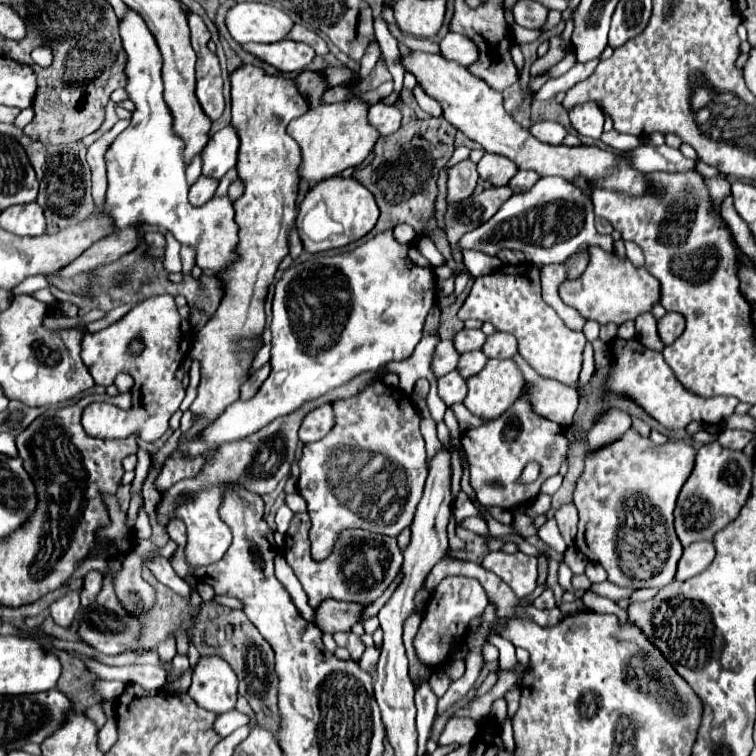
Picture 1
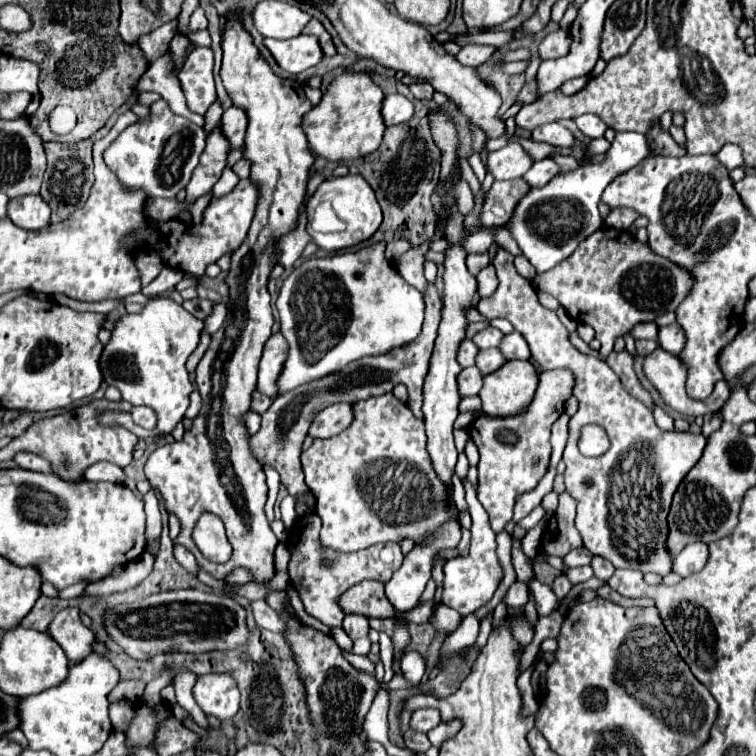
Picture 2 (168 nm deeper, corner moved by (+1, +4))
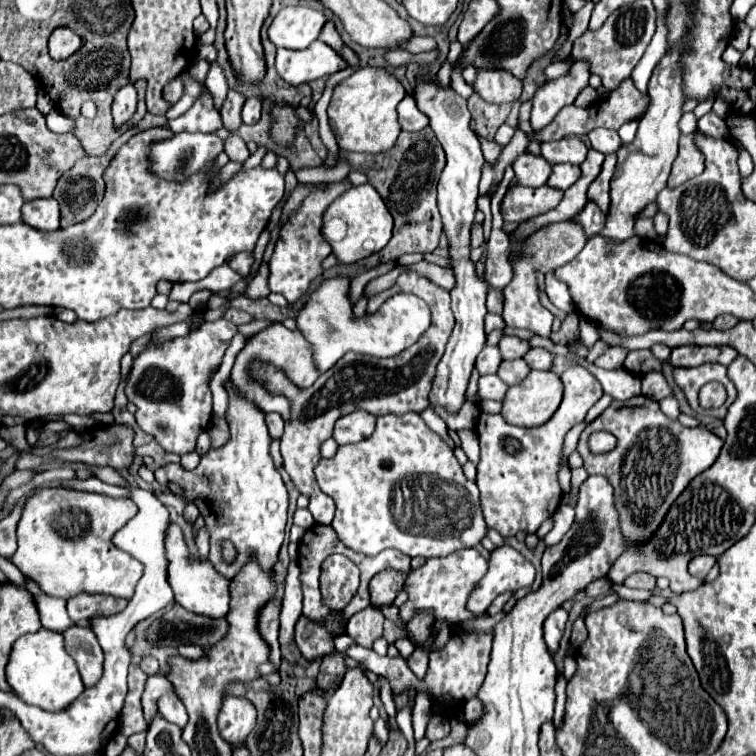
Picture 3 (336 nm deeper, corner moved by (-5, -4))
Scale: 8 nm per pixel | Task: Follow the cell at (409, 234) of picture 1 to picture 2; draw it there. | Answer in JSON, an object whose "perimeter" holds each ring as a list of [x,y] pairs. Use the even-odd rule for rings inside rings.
{"perimeter":[[[398,239],[398,241],[392,241],[386,245],[386,261],[394,261],[398,259],[402,253],[406,253],[412,245],[406,241],[406,239]]]}

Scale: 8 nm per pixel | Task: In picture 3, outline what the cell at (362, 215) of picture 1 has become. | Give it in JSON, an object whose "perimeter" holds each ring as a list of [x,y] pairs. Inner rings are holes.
{"perimeter":[[[370,183],[358,185],[358,187],[350,187],[348,191],[344,191],[342,195],[338,195],[334,199],[334,203],[326,209],[324,213],[324,221],[332,219],[332,217],[340,217],[348,223],[348,233],[342,241],[330,241],[332,253],[336,255],[336,259],[340,263],[356,263],[376,251],[380,251],[392,235],[392,215],[388,213],[382,197],[374,191],[374,187]]]}

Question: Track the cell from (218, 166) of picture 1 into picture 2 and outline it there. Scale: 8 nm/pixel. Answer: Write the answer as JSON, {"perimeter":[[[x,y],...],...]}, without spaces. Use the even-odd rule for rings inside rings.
{"perimeter":[[[236,105],[228,107],[222,115],[222,131],[228,137],[232,149],[238,149],[244,143],[244,135],[246,135],[246,111],[238,109]]]}

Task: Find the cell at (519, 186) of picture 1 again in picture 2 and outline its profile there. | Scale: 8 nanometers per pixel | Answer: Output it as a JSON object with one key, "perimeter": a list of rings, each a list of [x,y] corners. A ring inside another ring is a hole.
{"perimeter":[[[542,159],[534,163],[534,167],[524,175],[524,179],[530,183],[530,187],[544,187],[558,173],[560,167],[554,163],[554,159]]]}

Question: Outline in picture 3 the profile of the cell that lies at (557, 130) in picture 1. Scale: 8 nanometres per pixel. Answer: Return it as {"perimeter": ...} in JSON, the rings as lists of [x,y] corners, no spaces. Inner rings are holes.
{"perimeter":[[[564,137],[560,141],[542,143],[542,155],[550,165],[572,163],[580,165],[586,159],[586,145],[578,137]]]}

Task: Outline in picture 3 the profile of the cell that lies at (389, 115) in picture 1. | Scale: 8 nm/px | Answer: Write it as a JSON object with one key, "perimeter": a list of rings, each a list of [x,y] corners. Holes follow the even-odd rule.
{"perimeter":[[[404,97],[398,103],[398,121],[402,131],[420,131],[428,125],[428,117],[416,107],[414,97]]]}

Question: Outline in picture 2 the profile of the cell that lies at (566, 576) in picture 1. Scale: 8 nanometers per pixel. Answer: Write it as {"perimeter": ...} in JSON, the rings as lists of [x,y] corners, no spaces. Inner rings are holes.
{"perimeter":[[[585,547],[572,550],[564,558],[563,562],[568,568],[589,565],[594,555]]]}

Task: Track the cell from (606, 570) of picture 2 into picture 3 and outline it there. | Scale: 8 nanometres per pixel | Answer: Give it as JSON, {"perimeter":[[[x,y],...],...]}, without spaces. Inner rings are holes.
{"perimeter":[[[634,573],[634,575],[628,575],[624,579],[624,585],[626,587],[636,587],[636,589],[652,589],[656,585],[656,579],[648,573]]]}

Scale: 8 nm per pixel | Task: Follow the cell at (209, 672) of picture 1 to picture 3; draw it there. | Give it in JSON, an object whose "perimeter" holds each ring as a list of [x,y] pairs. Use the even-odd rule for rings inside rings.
{"perimeter":[[[226,695],[218,711],[218,729],[220,735],[234,745],[242,745],[246,735],[256,725],[256,709],[246,697]]]}

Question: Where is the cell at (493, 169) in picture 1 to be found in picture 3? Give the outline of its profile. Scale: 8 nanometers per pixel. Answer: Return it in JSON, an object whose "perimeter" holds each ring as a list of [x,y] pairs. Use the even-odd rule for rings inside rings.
{"perimeter":[[[526,151],[524,155],[518,155],[518,159],[512,163],[512,169],[514,169],[514,177],[518,185],[542,187],[548,179],[552,165],[546,159],[536,157]]]}

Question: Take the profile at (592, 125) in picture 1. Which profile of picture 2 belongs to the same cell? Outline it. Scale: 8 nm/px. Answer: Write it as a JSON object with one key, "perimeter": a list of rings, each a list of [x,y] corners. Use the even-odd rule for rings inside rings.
{"perimeter":[[[580,115],[578,119],[574,119],[576,121],[576,125],[578,125],[578,129],[586,135],[586,137],[590,137],[590,139],[596,139],[596,137],[604,137],[604,131],[608,129],[608,125],[606,123],[602,123],[602,119],[598,119],[596,115]]]}

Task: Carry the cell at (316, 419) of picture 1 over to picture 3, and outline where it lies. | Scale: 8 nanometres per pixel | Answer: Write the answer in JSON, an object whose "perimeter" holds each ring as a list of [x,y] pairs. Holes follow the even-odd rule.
{"perimeter":[[[354,411],[348,413],[344,417],[340,417],[334,423],[334,433],[332,439],[338,445],[348,445],[348,443],[358,443],[362,439],[366,439],[368,435],[372,435],[374,431],[374,415],[368,415],[366,411]]]}

